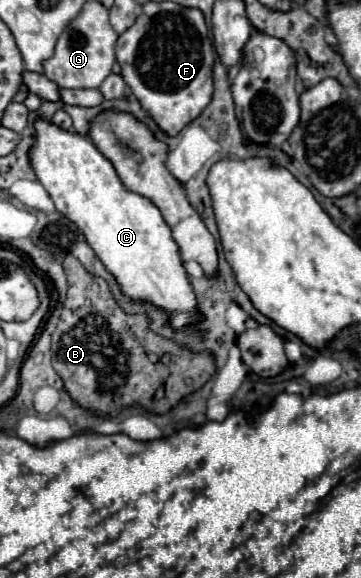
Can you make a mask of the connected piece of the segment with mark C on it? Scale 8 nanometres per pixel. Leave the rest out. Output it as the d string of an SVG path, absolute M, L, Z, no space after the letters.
M37 116L33 126L35 142L29 148L29 160L37 180L51 196L57 212L81 228L123 292L135 300L149 300L169 310L173 314L171 324L177 330L199 322L195 294L159 208L149 198L123 186L113 164L93 146L89 136L63 130L43 116Z

